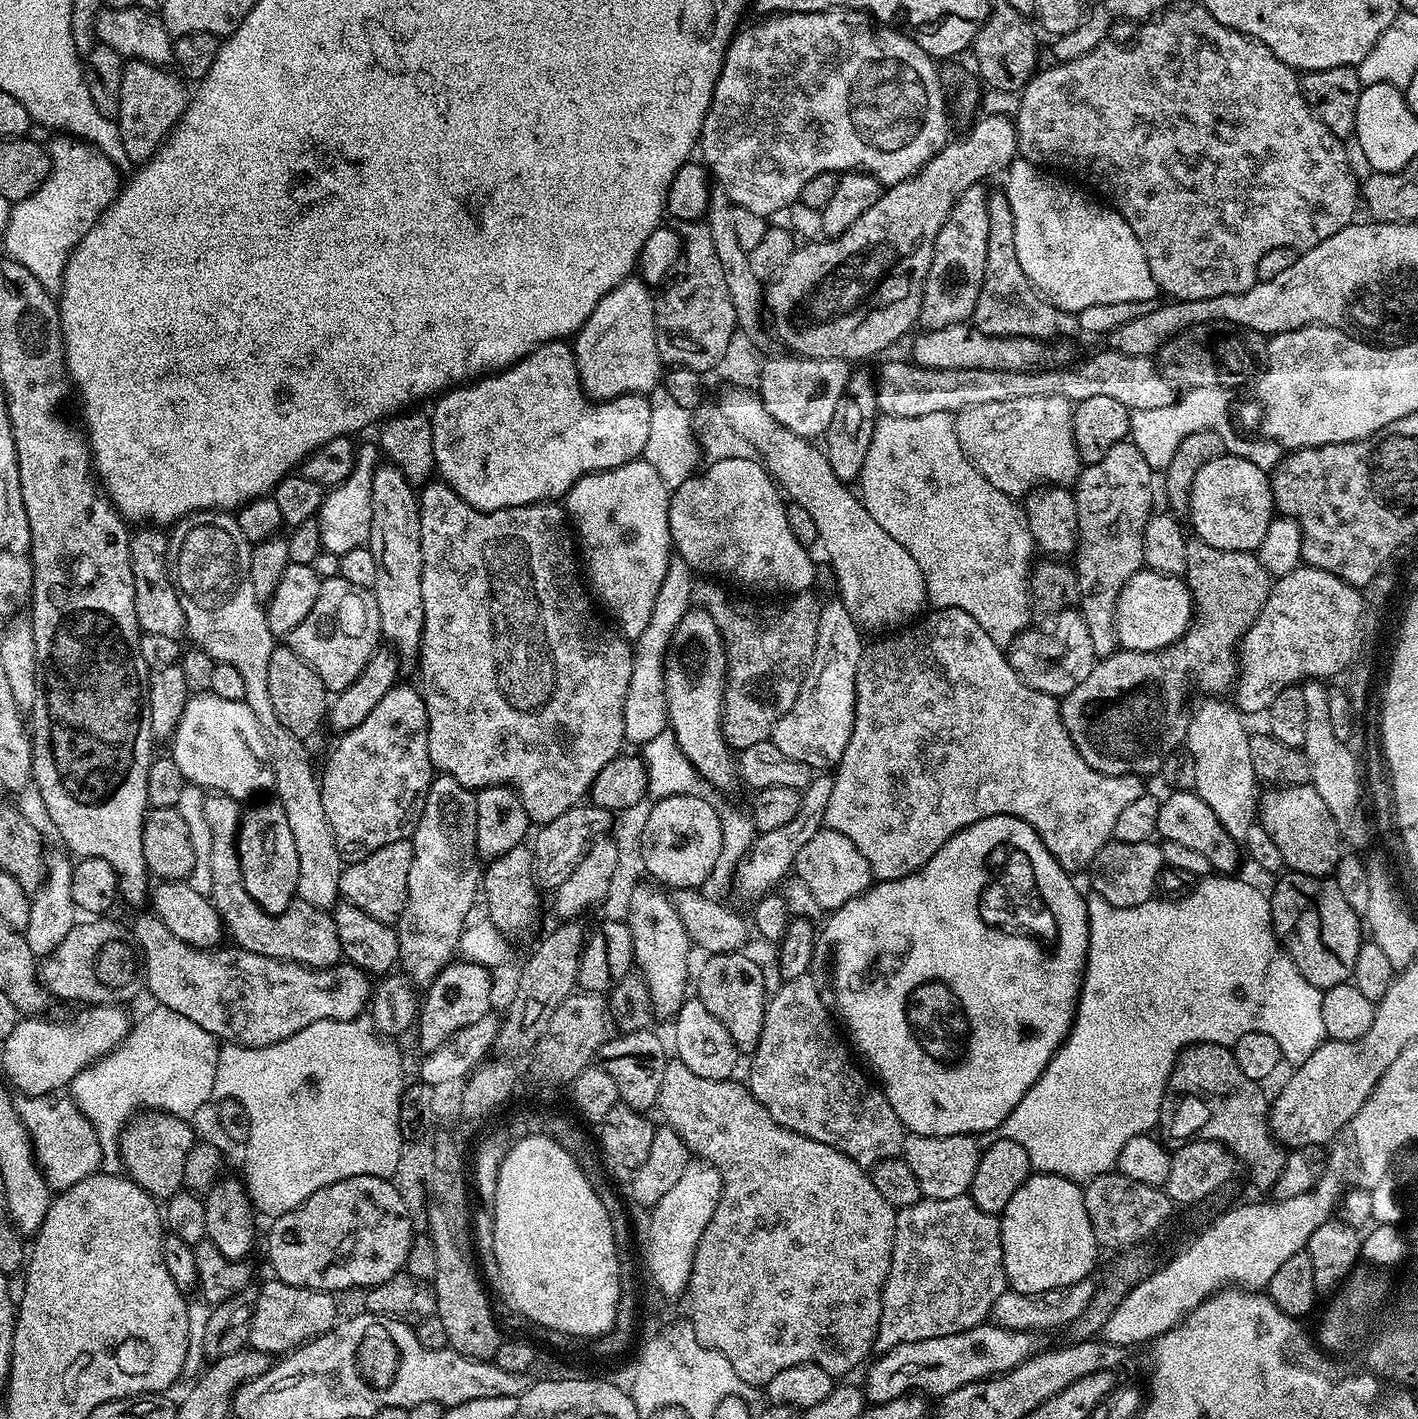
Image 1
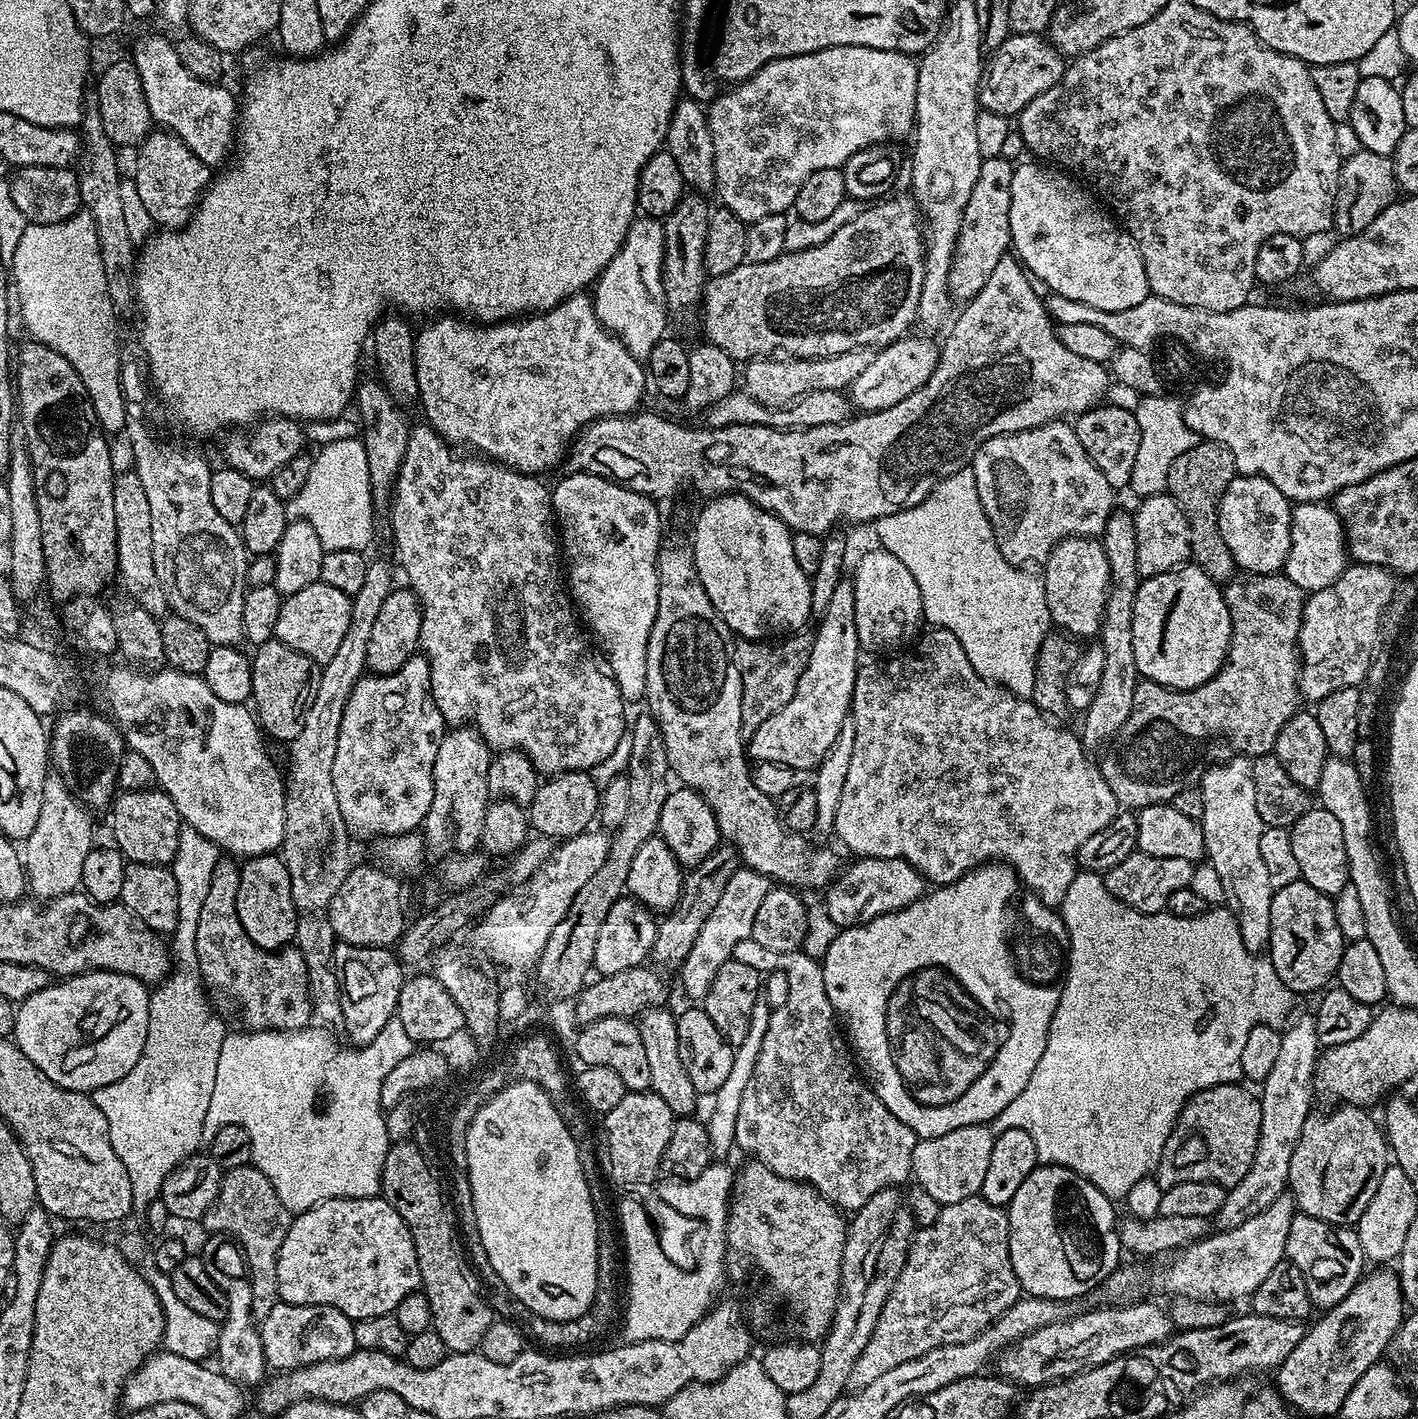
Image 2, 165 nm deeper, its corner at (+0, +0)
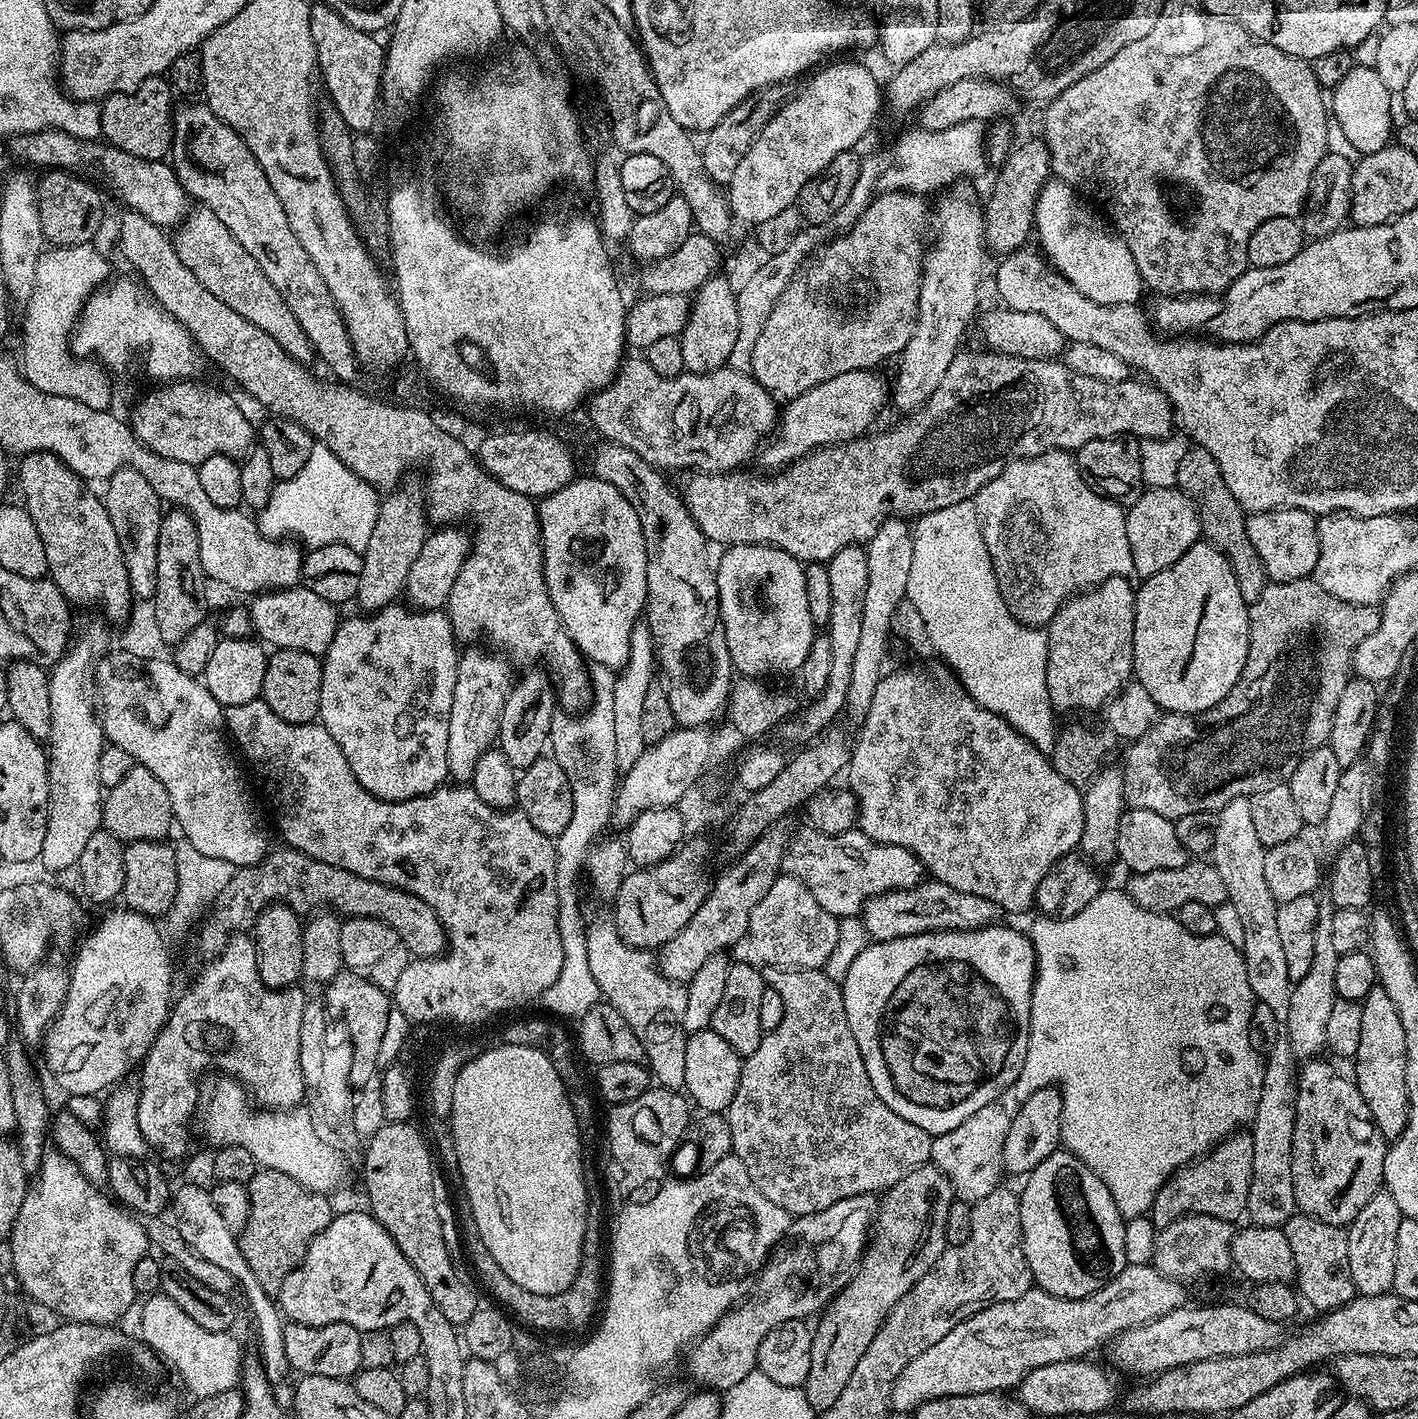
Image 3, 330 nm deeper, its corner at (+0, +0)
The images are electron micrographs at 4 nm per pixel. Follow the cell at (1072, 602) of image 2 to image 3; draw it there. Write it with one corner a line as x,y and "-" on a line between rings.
1111,576
1094,588
1089,588
1072,596
1054,614
1054,618
1046,626
1048,634
1048,657
1046,658
1046,686
1050,690
1050,702
1057,713
1063,712
1092,712
1103,709
1113,696
1119,694
1125,684
1133,679
1132,663
1134,662
1134,610
1136,609
1136,588
1127,576

